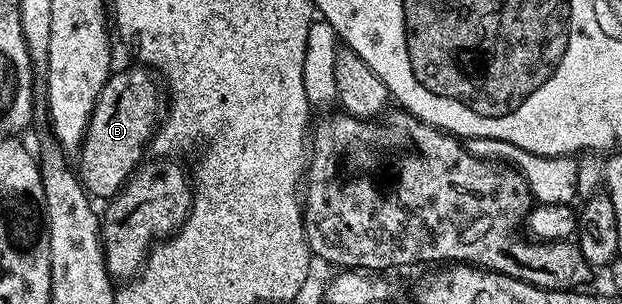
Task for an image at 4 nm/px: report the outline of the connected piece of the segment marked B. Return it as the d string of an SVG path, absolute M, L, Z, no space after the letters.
M132 67L114 71L103 86L76 157L75 171L81 187L90 197L98 196L102 202L112 200L137 171L143 160L141 155L150 147L163 116L163 88L158 77L148 67Z

